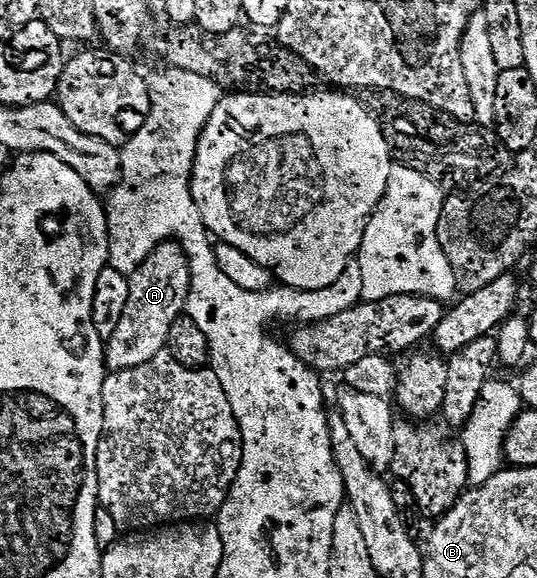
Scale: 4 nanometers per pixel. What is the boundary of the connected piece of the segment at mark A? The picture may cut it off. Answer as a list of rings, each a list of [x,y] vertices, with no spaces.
[[[168,242],[156,244],[155,249],[145,258],[140,268],[129,277],[127,282],[129,298],[125,302],[121,322],[117,322],[117,330],[113,330],[113,338],[109,338],[105,342],[105,364],[111,372],[124,372],[130,368],[141,366],[167,348],[167,339],[173,326],[187,311],[192,271],[193,264],[187,259],[181,244]]]

